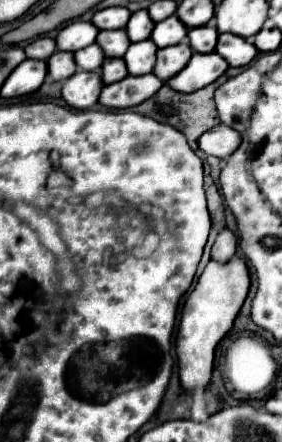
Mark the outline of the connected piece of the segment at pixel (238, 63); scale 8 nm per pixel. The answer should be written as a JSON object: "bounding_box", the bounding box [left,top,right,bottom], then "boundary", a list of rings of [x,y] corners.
{"bounding_box":[215,33,257,67],"boundary":[[[223,33],[219,35],[219,41],[217,41],[217,47],[215,51],[225,57],[225,61],[231,65],[231,67],[245,67],[249,65],[255,55],[257,55],[257,49],[253,43],[249,43],[247,39],[243,37],[235,37],[235,35],[229,35],[229,33]]]}

